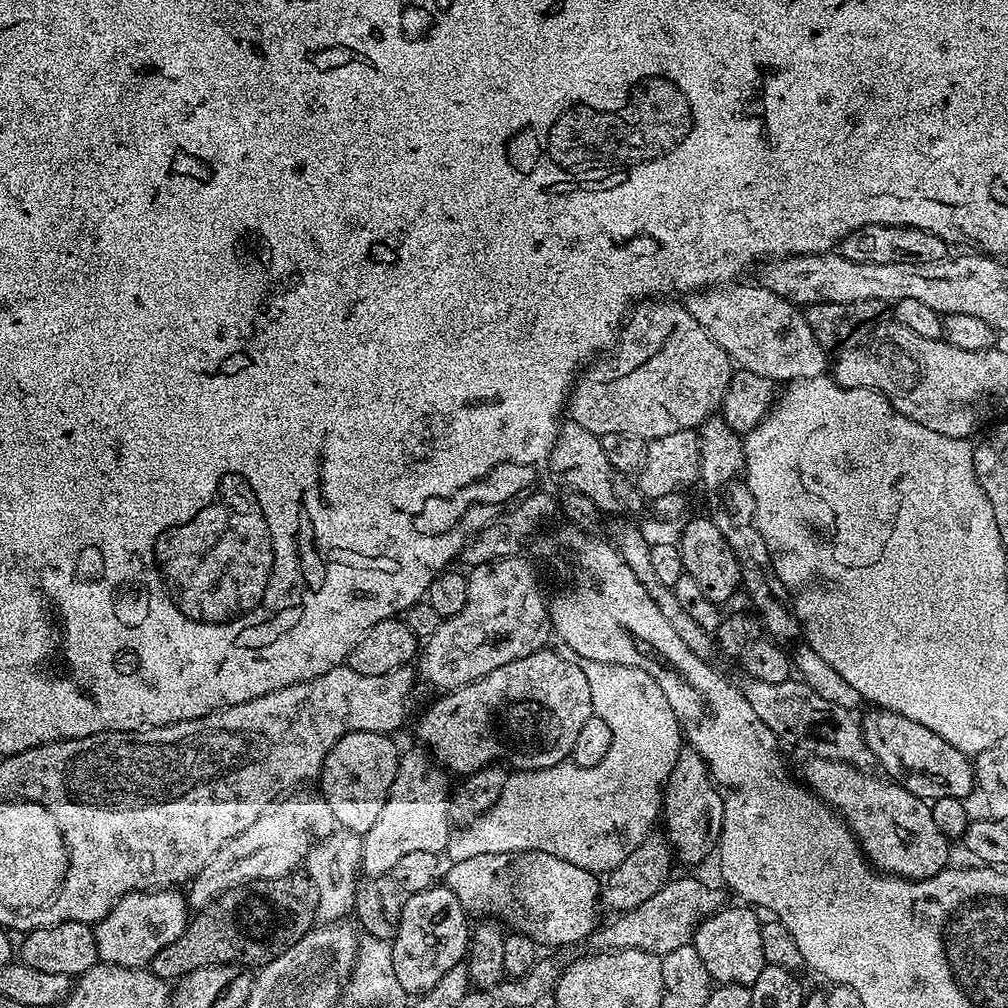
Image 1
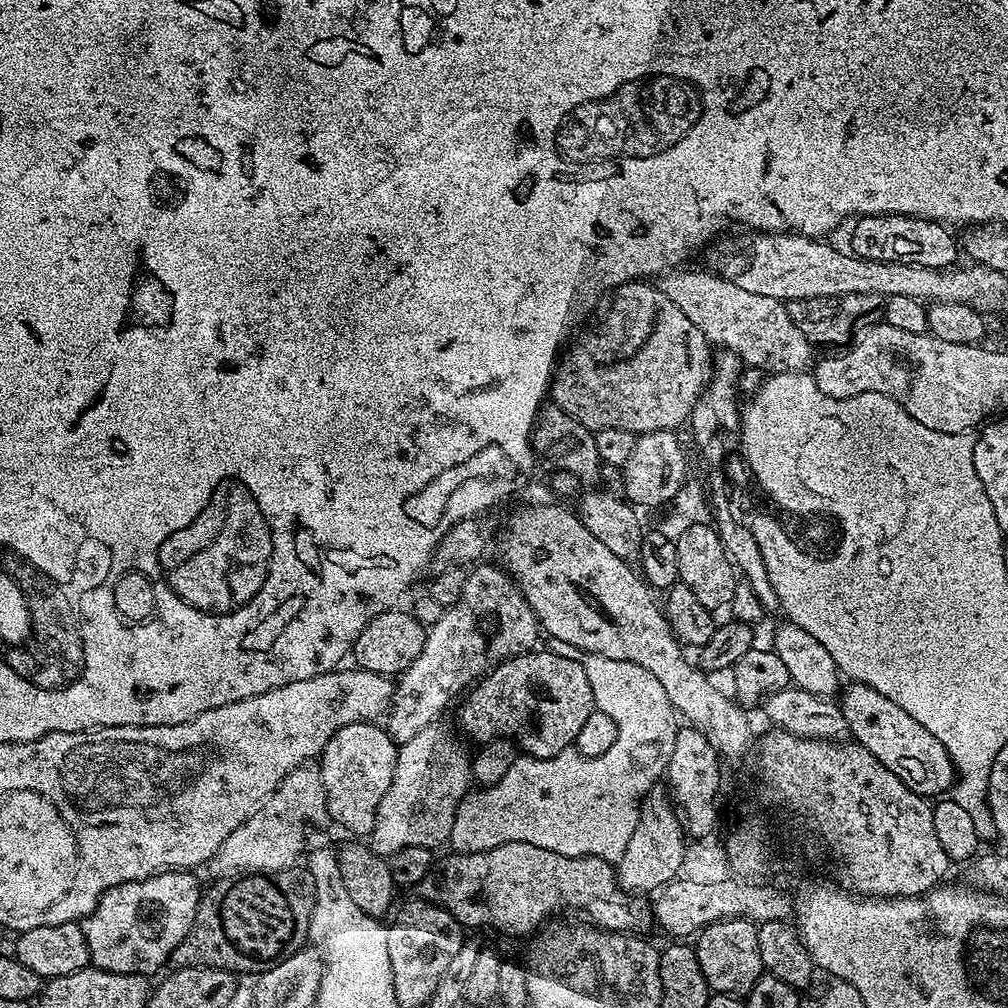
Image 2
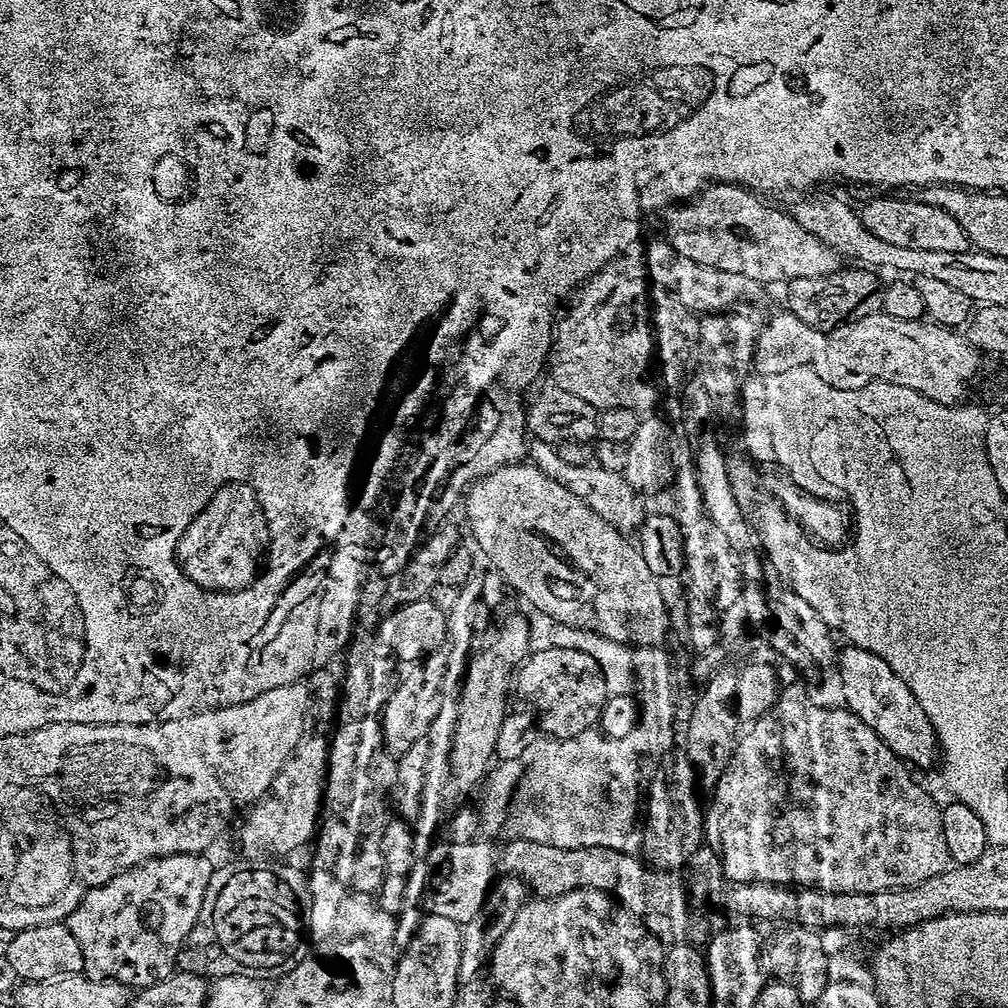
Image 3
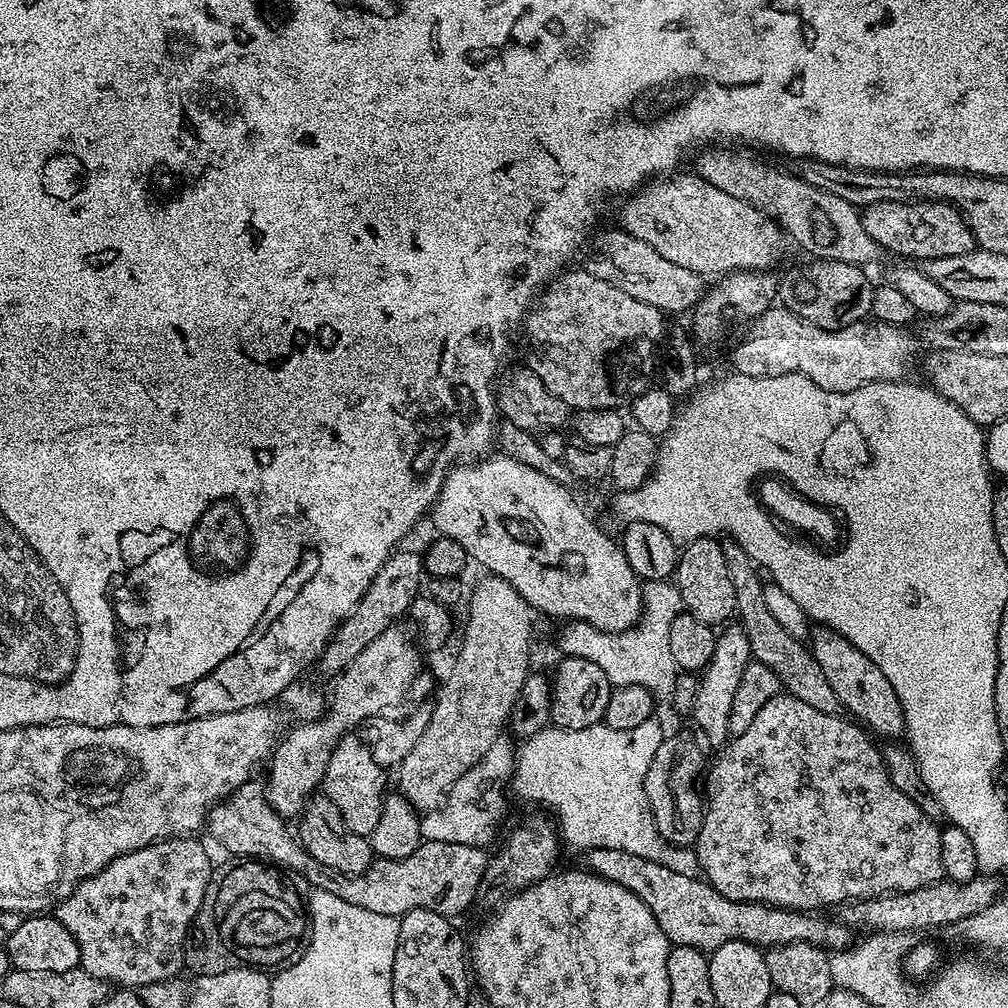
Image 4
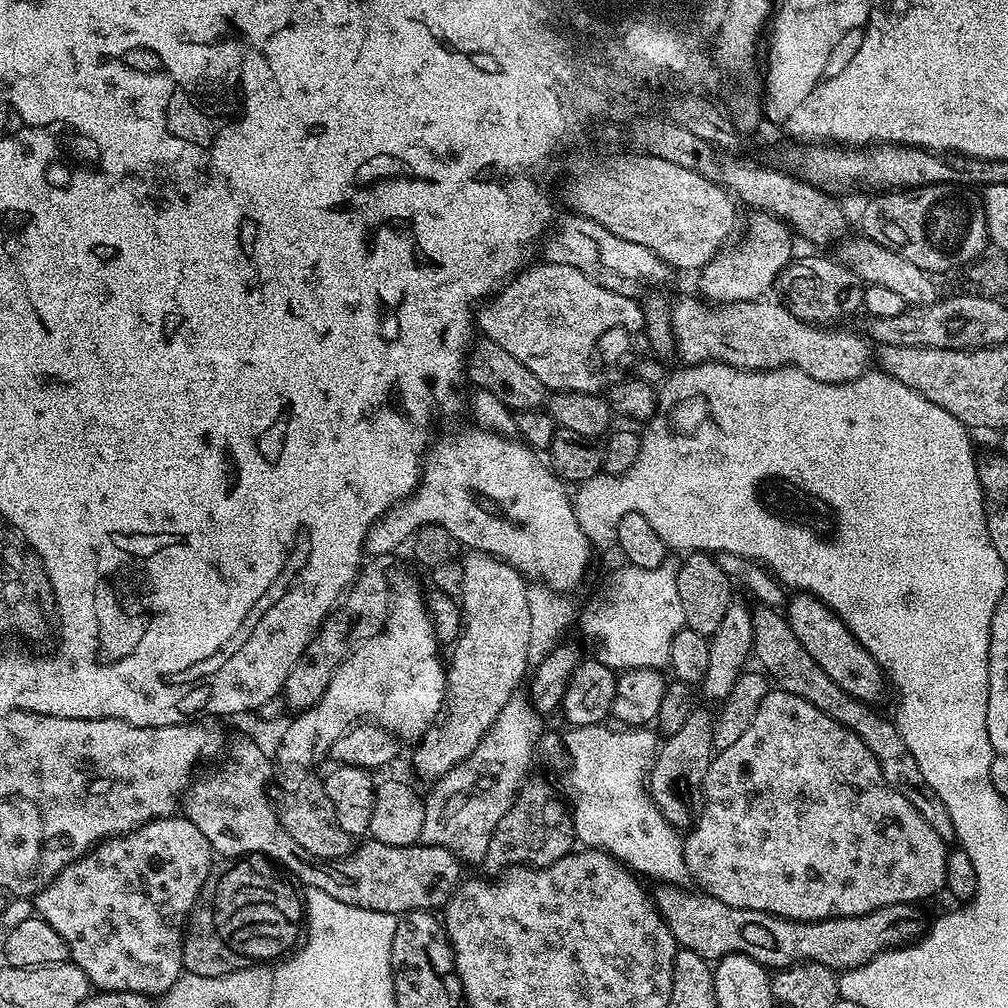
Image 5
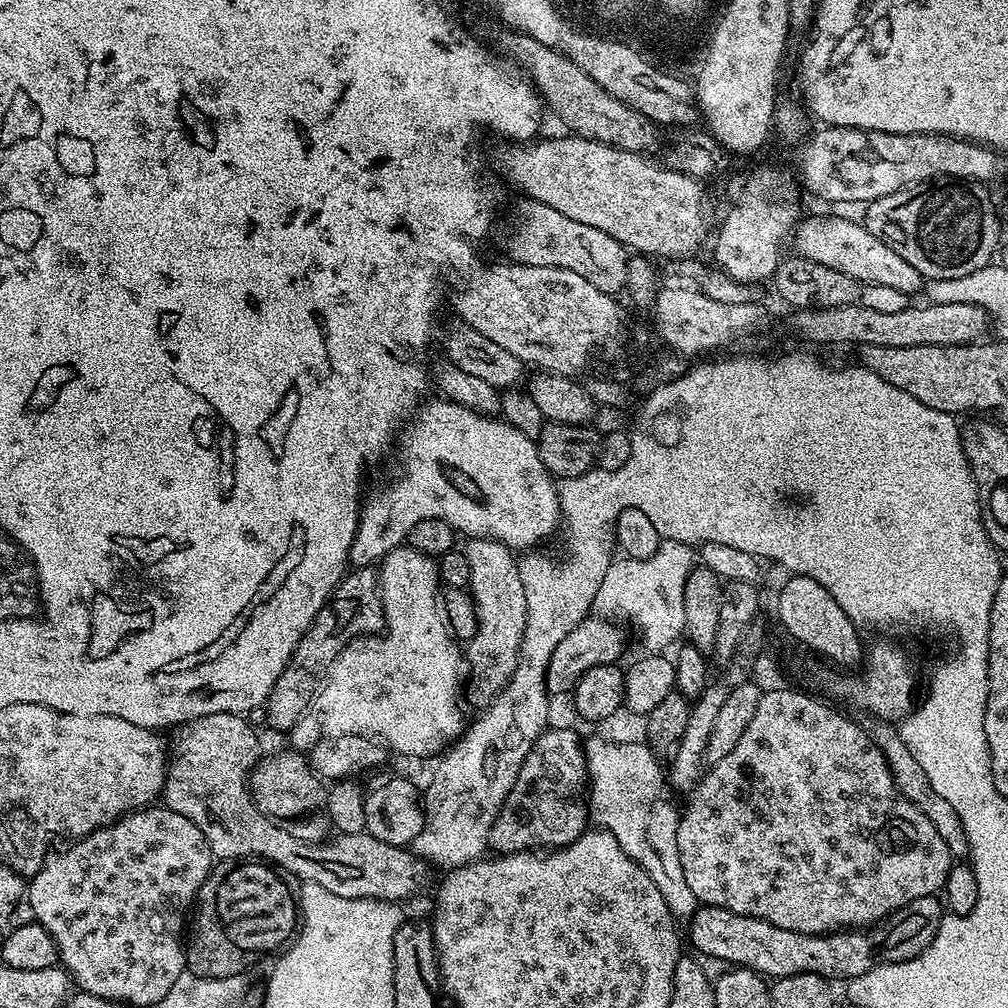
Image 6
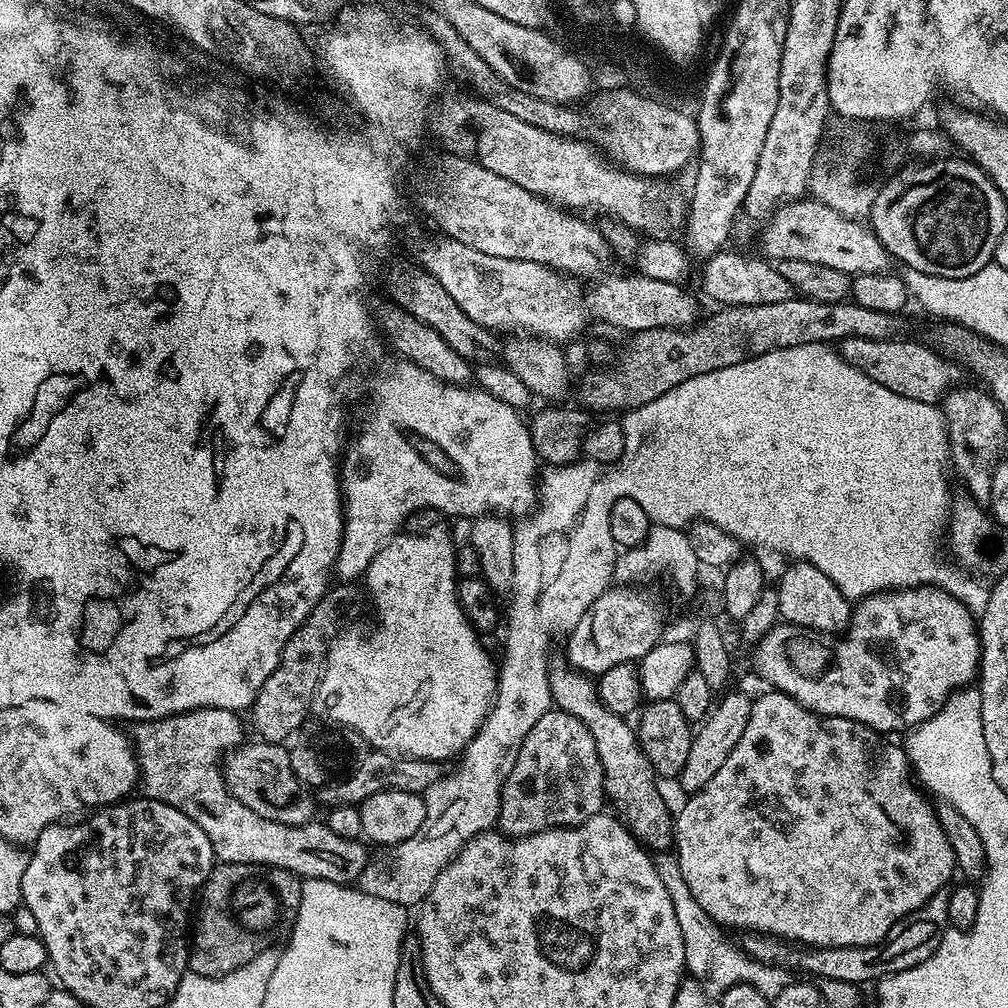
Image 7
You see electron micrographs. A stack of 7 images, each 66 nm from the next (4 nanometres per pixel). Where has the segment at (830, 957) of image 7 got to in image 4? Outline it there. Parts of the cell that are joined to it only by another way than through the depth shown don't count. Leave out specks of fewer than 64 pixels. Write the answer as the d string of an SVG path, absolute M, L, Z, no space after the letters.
M590 848L583 853L587 871L595 872L597 876L606 878L610 882L618 882L626 890L638 894L642 902L654 914L658 926L666 934L666 938L673 945L681 944L696 948L699 952L711 954L718 946L726 946L728 940L741 940L755 944L761 950L771 950L781 948L787 944L797 944L806 942L825 950L839 950L849 947L854 940L853 929L846 924L841 924L839 919L827 920L827 915L813 914L812 912L793 912L791 908L773 908L767 904L748 904L745 900L731 900L718 890L714 890L712 885L695 875L687 876L678 870L670 870L653 860L638 858L626 850L610 850L609 848Z

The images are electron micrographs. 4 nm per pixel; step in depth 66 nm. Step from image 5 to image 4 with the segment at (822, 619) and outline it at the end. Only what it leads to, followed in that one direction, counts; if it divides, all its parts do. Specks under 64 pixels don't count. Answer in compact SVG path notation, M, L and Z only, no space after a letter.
M816 626L810 632L810 647L812 657L816 659L818 666L822 666L826 682L830 682L834 694L838 694L843 711L849 717L855 718L869 733L877 737L896 738L899 737L896 736L899 732L901 735L905 731L904 705L898 702L894 686L890 686L886 674L882 674L882 670L878 670L878 666L874 666L874 662L870 662L870 658L866 658L862 650L858 650L858 646L851 644L833 628Z

